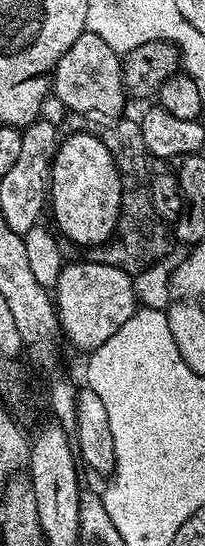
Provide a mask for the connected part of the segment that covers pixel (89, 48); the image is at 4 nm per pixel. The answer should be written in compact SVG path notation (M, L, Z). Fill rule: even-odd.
M87 30L76 39L74 46L58 58L58 66L53 72L52 92L63 102L67 111L78 114L94 114L101 120L119 119L125 112L128 95L124 89L120 66L121 53L110 50L98 34Z

